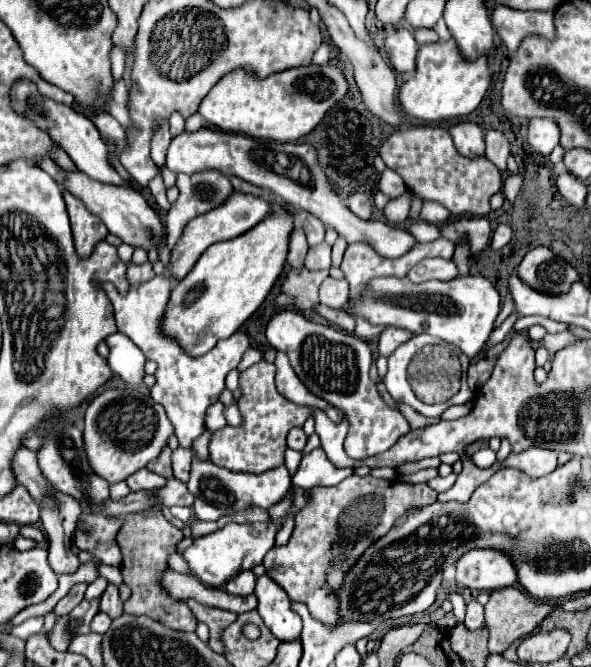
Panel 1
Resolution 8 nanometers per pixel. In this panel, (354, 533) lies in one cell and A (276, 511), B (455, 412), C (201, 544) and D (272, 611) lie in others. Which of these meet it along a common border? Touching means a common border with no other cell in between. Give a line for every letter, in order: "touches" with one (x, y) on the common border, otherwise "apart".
A: touches (291, 532)
B: apart
C: touches (267, 554)
D: touches (280, 586)

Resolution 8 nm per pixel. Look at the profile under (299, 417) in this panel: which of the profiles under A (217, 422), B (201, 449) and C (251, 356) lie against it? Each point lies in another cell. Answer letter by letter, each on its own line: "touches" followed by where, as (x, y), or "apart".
A: touches (220, 428)
B: touches (208, 444)
C: touches (251, 366)

